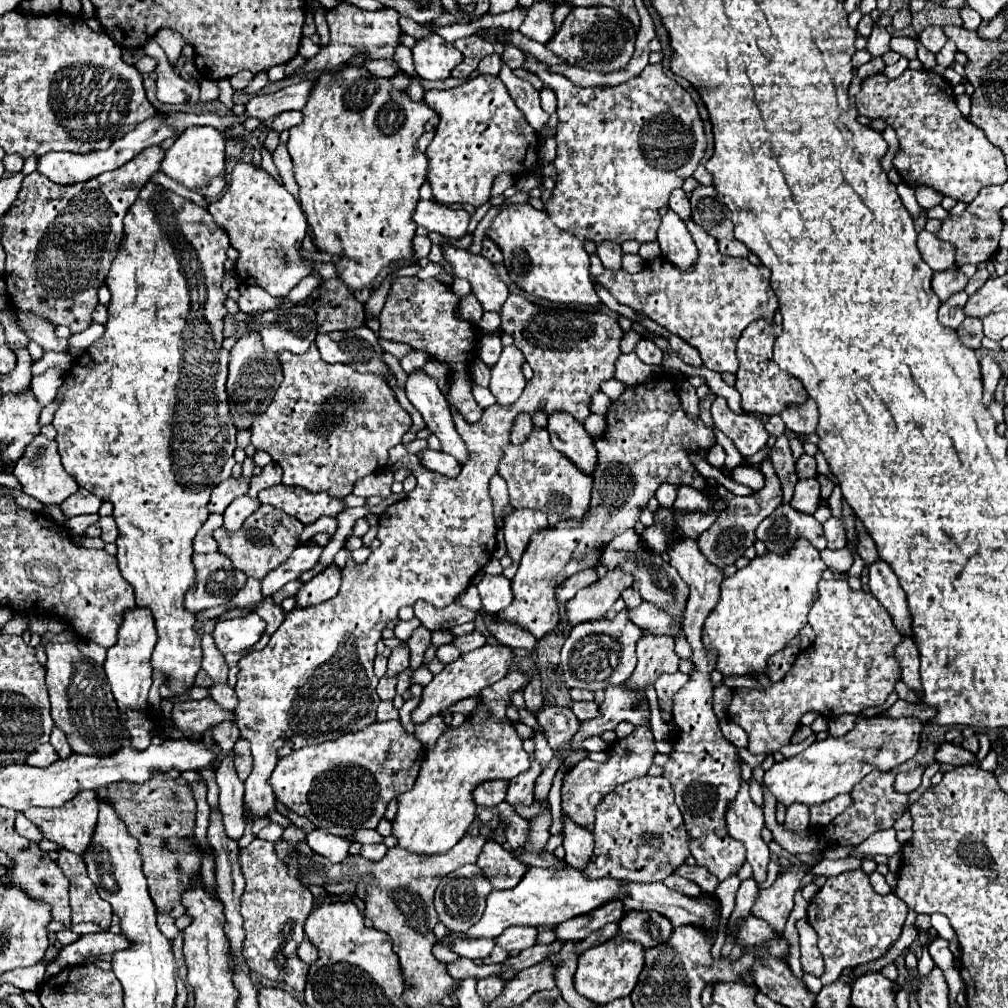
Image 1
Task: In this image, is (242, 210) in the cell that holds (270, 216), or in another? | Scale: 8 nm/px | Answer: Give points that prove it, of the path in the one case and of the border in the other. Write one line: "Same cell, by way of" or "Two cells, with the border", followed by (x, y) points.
Same cell, by way of (256, 212)

